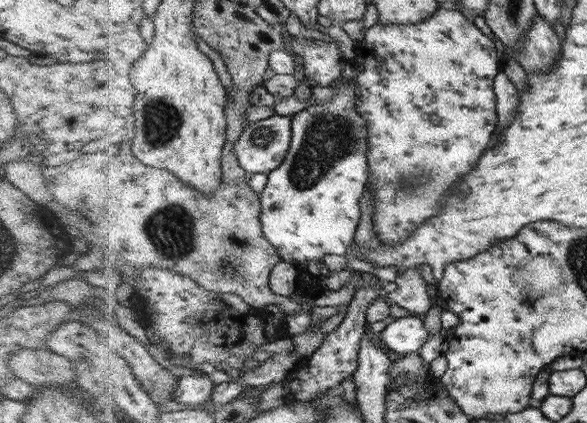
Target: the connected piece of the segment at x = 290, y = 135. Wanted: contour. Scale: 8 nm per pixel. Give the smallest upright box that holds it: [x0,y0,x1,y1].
[236,115,294,175]

